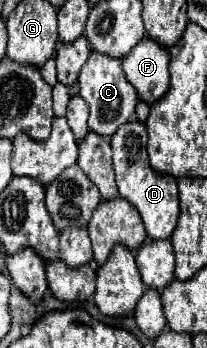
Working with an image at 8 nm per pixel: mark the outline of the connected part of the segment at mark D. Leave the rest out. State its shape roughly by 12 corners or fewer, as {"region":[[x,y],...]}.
{"region":[[146,126],[110,138],[120,196],[152,240],[178,222],[176,178],[148,162]]}

